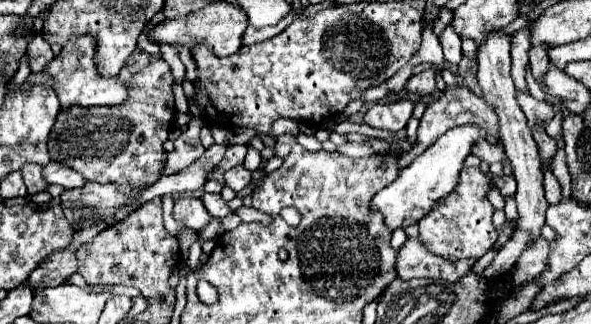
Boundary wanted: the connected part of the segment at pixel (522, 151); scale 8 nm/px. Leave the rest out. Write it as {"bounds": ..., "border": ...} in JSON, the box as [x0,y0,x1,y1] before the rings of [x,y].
{"bounds":[477,32,547,244],"border":[[[501,32],[489,34],[489,38],[479,46],[477,54],[479,62],[479,72],[477,80],[483,90],[485,102],[497,112],[499,118],[499,142],[505,148],[507,158],[513,164],[515,180],[517,180],[517,212],[519,212],[519,228],[527,230],[531,234],[529,244],[533,244],[537,238],[541,238],[541,228],[545,226],[545,210],[547,210],[547,200],[543,196],[543,172],[541,172],[541,158],[537,144],[533,140],[533,134],[527,126],[527,118],[523,110],[519,108],[515,100],[515,86],[511,80],[511,56],[509,56],[509,38],[505,38]]]}

